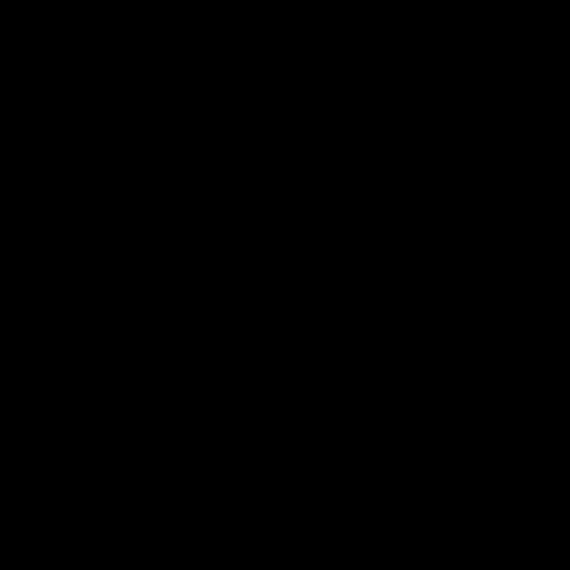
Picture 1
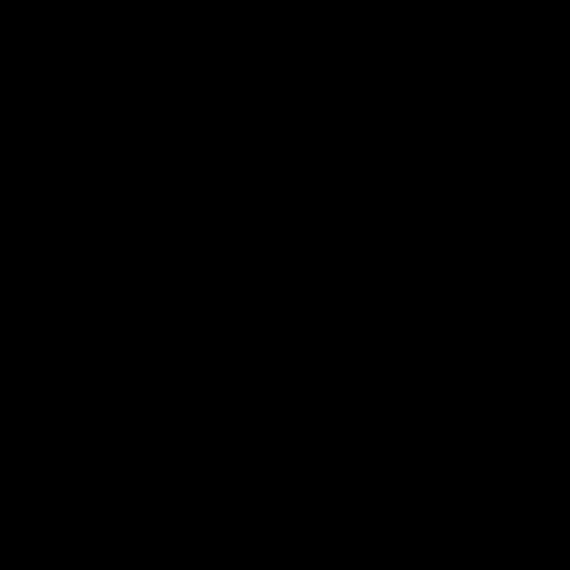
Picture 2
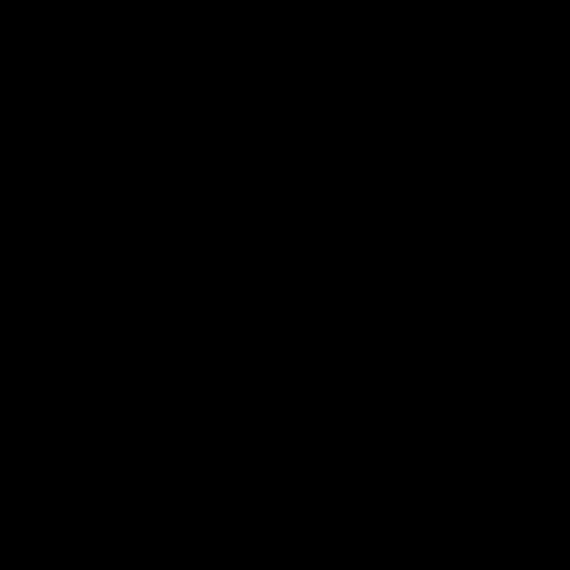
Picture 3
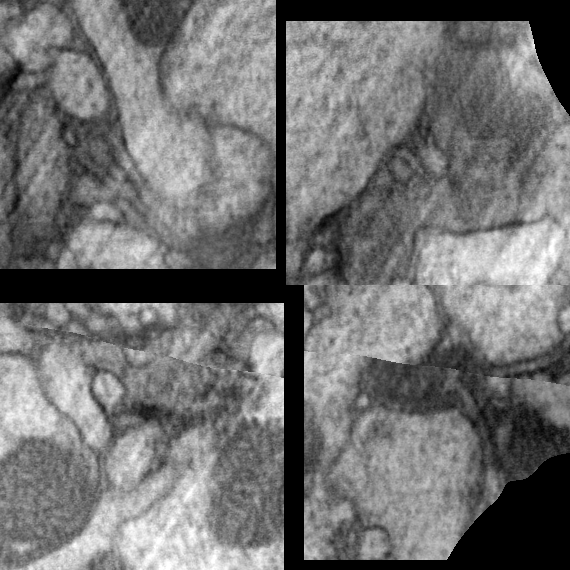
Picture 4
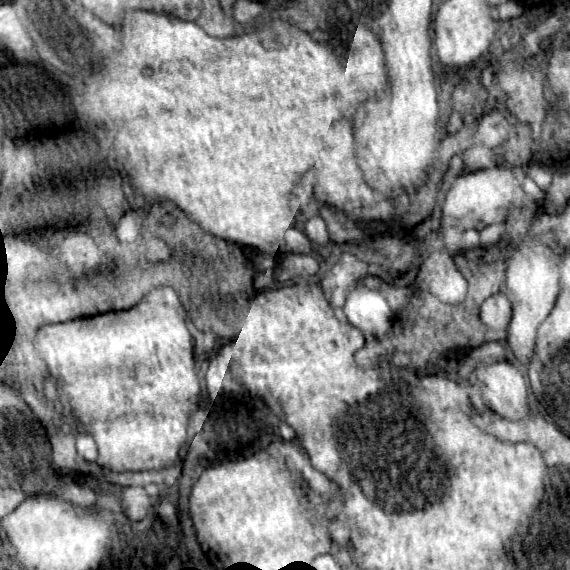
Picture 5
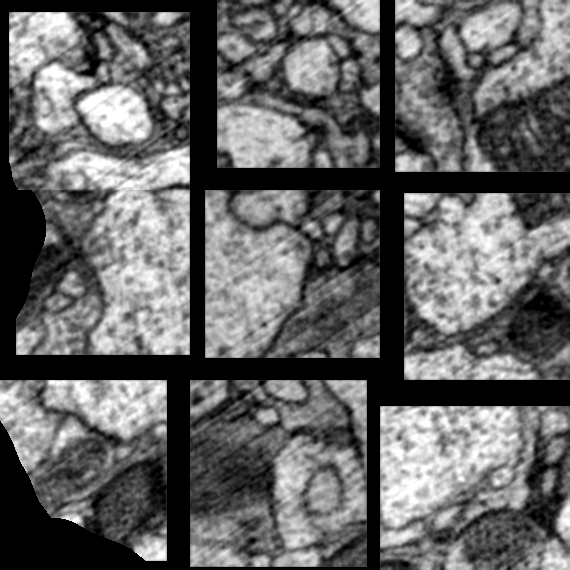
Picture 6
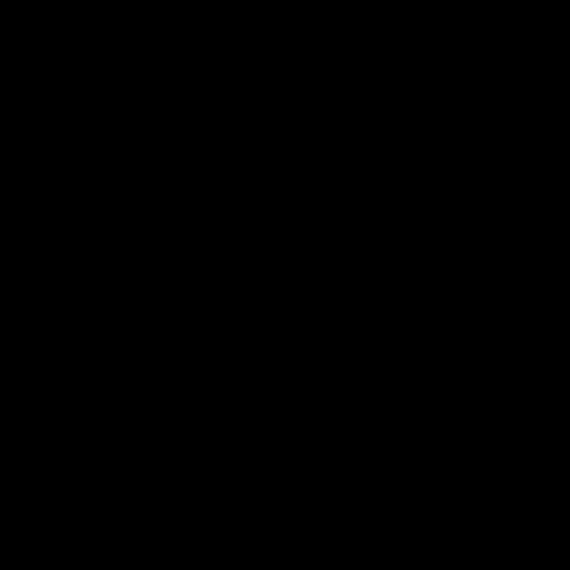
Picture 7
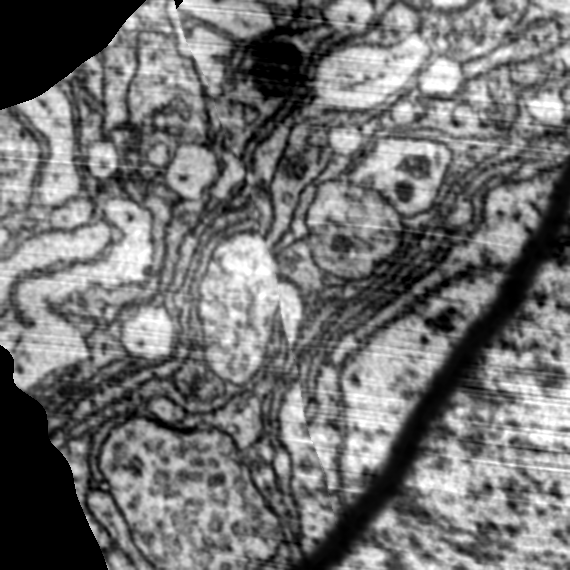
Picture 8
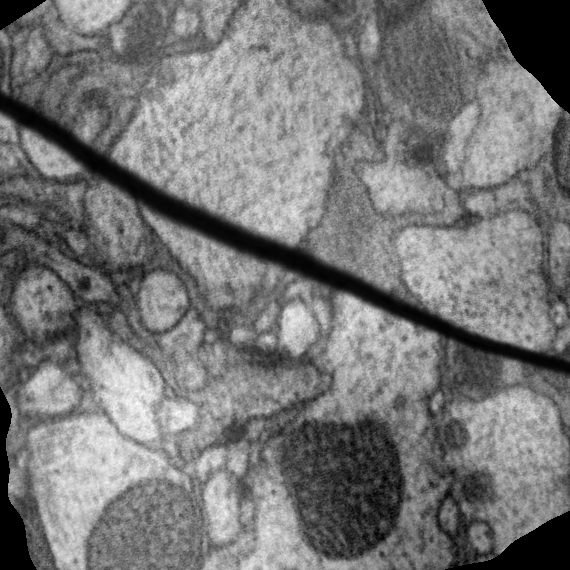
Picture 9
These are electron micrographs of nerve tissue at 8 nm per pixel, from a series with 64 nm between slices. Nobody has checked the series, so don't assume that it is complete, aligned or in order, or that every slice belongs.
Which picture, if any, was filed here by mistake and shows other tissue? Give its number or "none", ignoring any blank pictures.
8

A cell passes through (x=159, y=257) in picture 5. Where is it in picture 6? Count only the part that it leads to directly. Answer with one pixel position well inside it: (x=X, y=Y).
(x=285, y=384)

